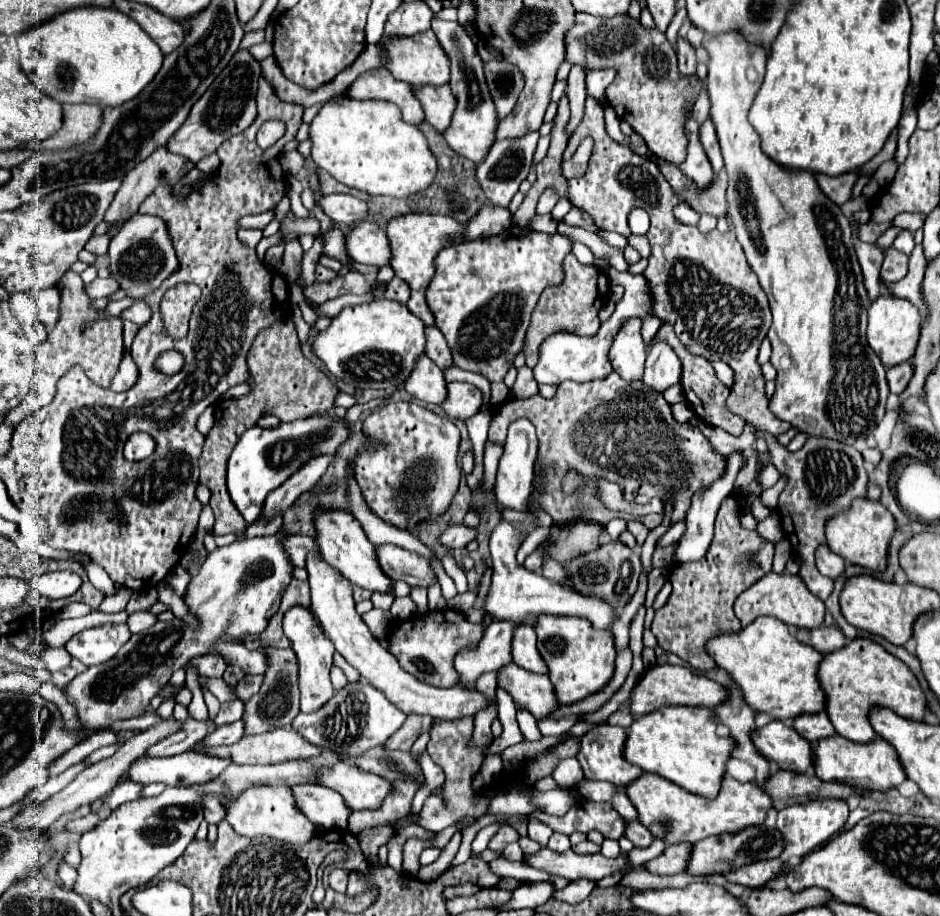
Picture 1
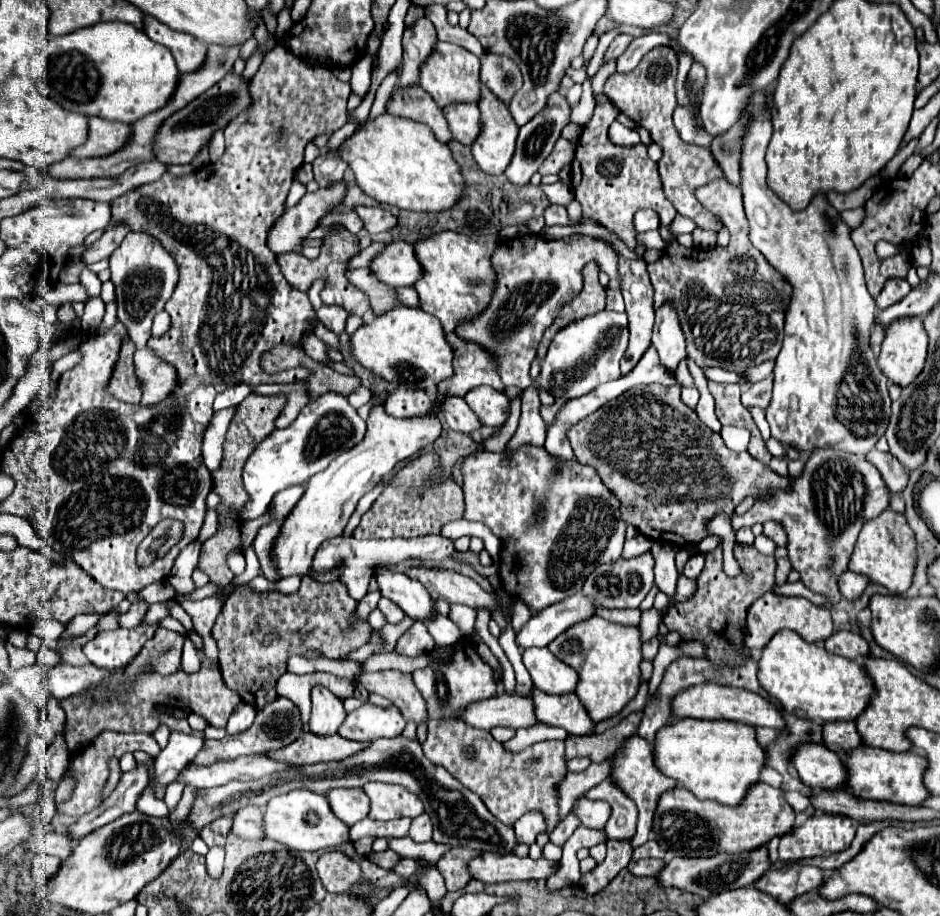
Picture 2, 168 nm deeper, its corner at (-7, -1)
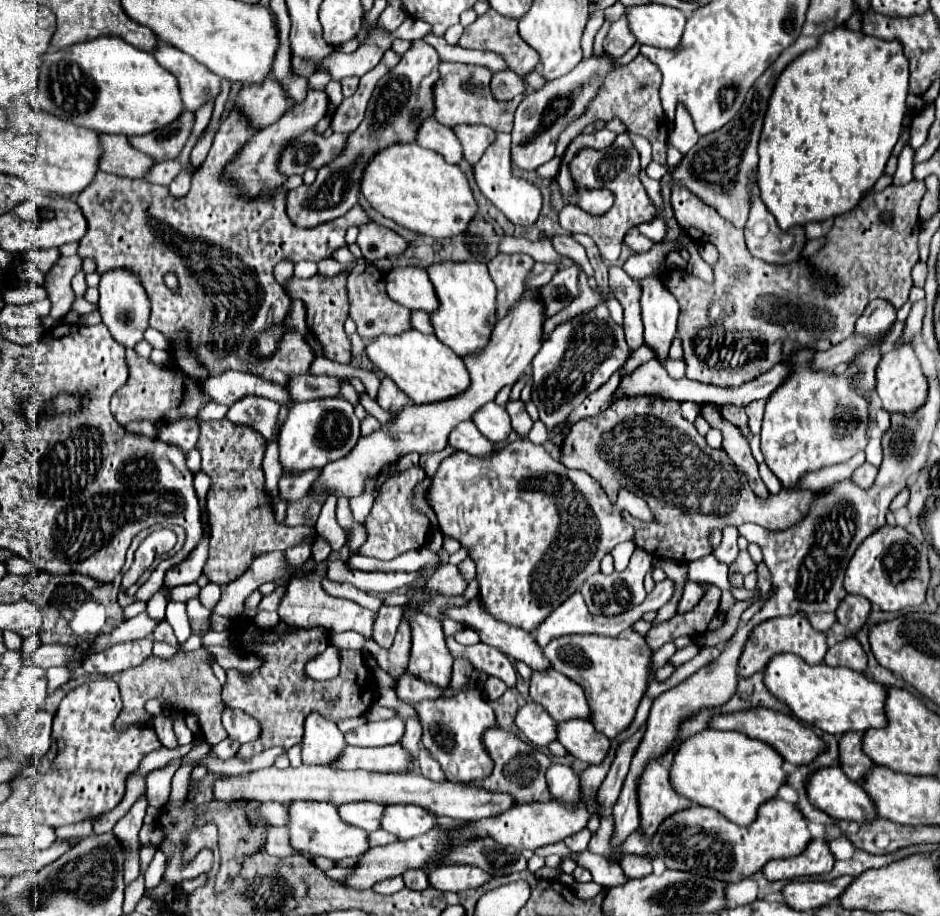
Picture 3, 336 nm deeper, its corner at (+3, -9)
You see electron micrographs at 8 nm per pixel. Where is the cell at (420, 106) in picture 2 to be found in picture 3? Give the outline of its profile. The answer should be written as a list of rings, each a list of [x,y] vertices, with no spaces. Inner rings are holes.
[[[433,116],[423,120],[423,124],[419,126],[419,134],[415,136],[415,142],[421,148],[441,154],[449,164],[459,164],[463,158],[461,144],[459,144],[457,136],[453,134],[453,130],[435,122]]]

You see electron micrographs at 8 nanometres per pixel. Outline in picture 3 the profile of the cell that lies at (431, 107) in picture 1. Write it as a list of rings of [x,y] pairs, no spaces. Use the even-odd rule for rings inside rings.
[[[453,126],[451,128],[455,132],[455,136],[461,142],[463,148],[463,158],[471,164],[475,164],[481,154],[485,152],[485,148],[493,142],[495,132],[487,126]]]

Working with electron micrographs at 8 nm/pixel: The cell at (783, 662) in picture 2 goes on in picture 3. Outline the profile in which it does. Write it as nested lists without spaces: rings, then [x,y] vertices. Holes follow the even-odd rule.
[[[775,654],[771,662],[767,662],[763,670],[763,682],[767,690],[785,702],[795,718],[803,724],[821,728],[827,734],[841,736],[849,730],[869,730],[885,726],[885,686],[879,682],[867,680],[861,672],[853,672],[847,668],[829,668],[825,664],[807,666],[795,654]]]

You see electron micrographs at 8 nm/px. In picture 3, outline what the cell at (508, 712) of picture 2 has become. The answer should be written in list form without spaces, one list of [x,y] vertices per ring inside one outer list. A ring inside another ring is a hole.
[[[535,702],[521,706],[515,712],[513,722],[515,722],[517,730],[523,734],[523,738],[527,738],[531,744],[535,744],[539,748],[547,746],[551,740],[557,738],[553,718],[547,714],[547,710],[543,710],[543,706],[539,706]]]

